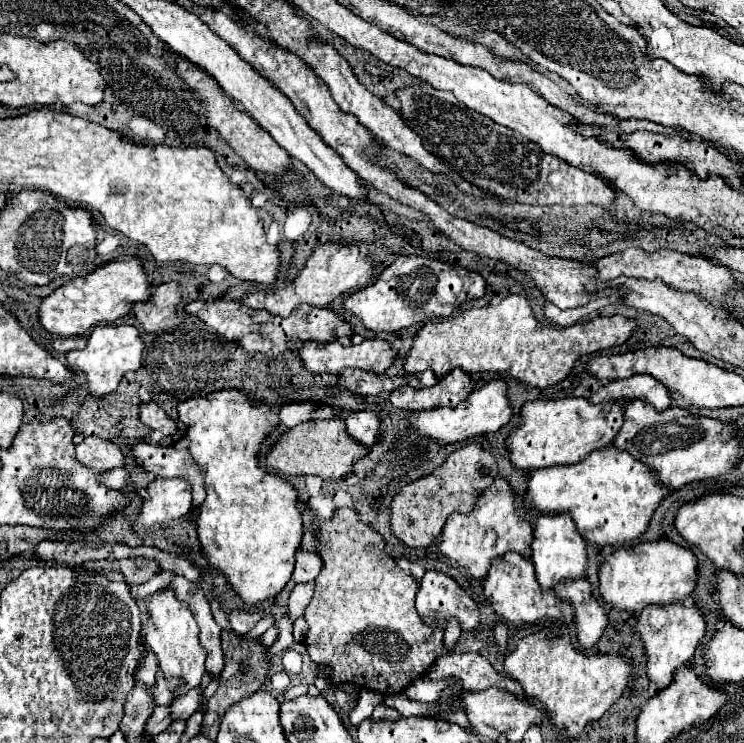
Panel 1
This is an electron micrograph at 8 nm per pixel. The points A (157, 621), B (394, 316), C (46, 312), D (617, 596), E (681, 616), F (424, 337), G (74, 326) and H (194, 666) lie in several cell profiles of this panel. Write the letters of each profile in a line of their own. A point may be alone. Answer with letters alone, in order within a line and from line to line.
A H
B
C G
D
E
F

